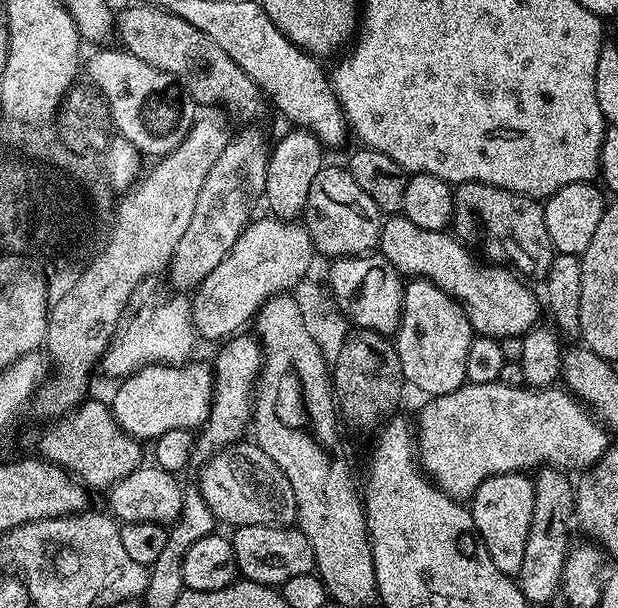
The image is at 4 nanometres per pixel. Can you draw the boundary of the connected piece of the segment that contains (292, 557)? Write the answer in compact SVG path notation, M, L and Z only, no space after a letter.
M242 524L232 529L231 539L238 573L256 584L280 586L287 582L287 578L314 571L311 542L307 542L307 538L296 527Z

